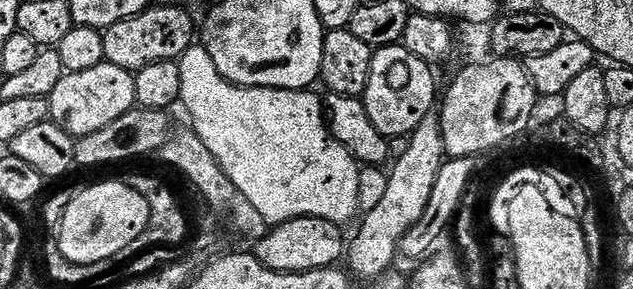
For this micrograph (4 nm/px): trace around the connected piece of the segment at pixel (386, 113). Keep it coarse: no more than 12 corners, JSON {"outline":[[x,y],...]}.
{"outline":[[402,43],[374,49],[361,100],[380,136],[432,115],[432,65]]}

